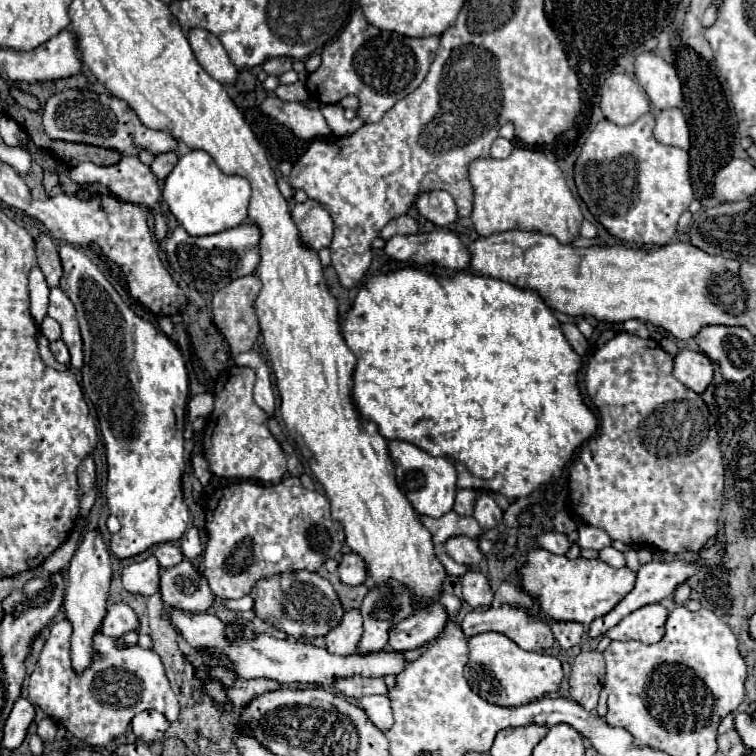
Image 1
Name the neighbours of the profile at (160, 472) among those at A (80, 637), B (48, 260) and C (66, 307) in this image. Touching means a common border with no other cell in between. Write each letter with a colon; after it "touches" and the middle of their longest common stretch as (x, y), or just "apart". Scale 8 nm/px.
A: touches (108, 548)
B: touches (60, 264)
C: touches (77, 323)

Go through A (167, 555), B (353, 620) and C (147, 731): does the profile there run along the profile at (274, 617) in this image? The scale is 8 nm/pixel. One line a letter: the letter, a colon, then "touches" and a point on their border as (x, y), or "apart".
A: apart
B: touches (335, 626)
C: apart

